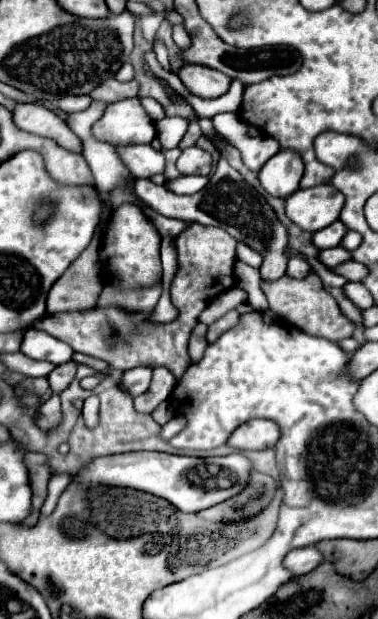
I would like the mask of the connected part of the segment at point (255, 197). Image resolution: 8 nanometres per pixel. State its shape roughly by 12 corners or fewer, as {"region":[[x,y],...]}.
{"region":[[225,159],[207,187],[135,193],[165,217],[221,227],[257,249],[263,281],[285,275],[285,227]]}

